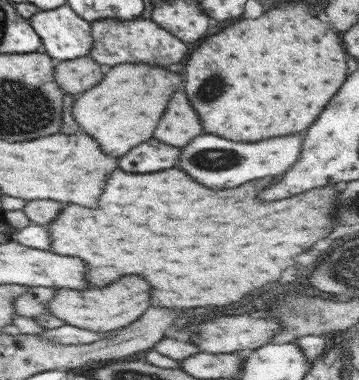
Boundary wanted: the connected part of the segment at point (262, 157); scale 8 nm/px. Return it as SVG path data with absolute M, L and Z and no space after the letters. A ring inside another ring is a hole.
M198 135L196 139L192 139L192 143L186 143L180 148L176 167L204 187L228 189L252 179L274 177L284 173L288 165L298 159L298 151L300 151L298 135L288 135L280 139L264 139L260 143L232 143L214 135ZM208 159L210 159L210 167L208 167Z

